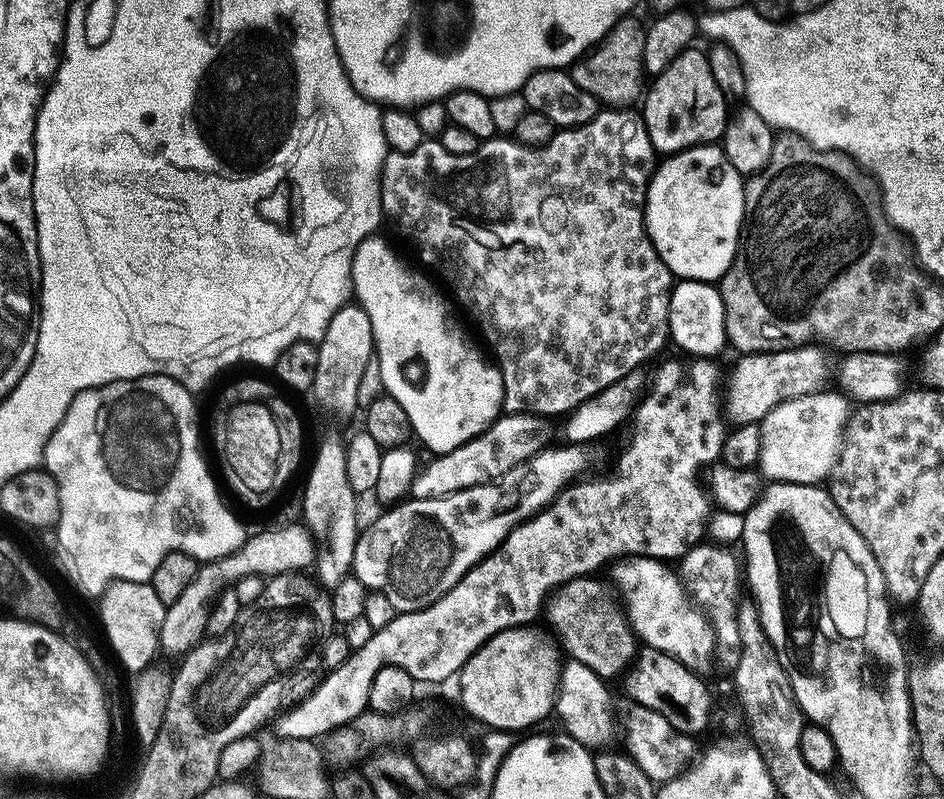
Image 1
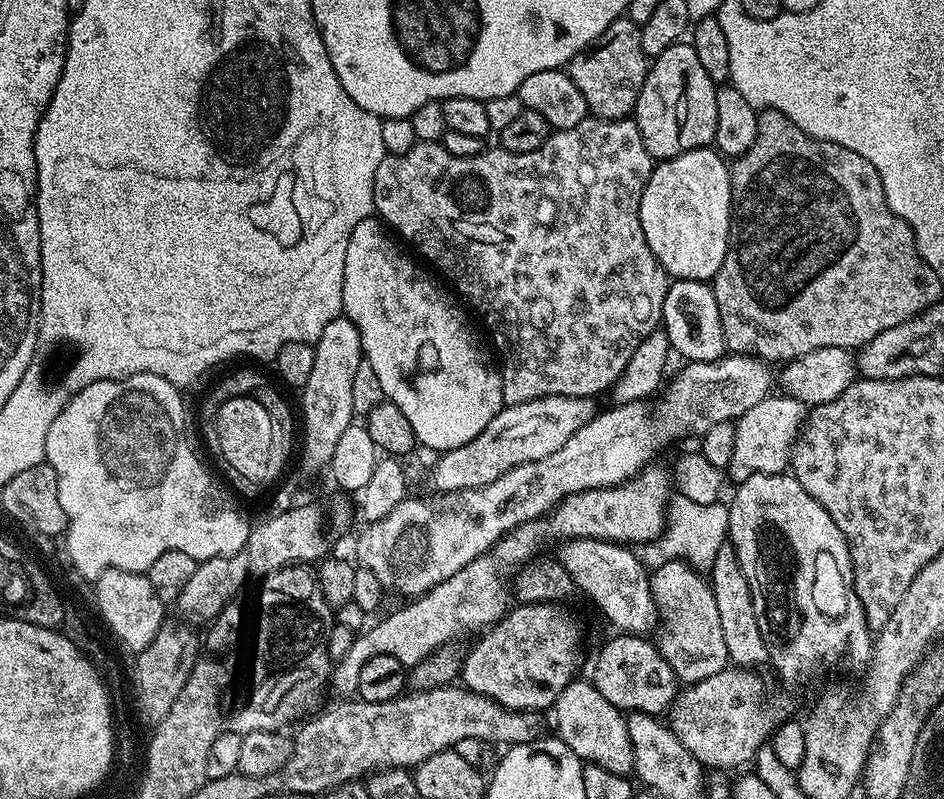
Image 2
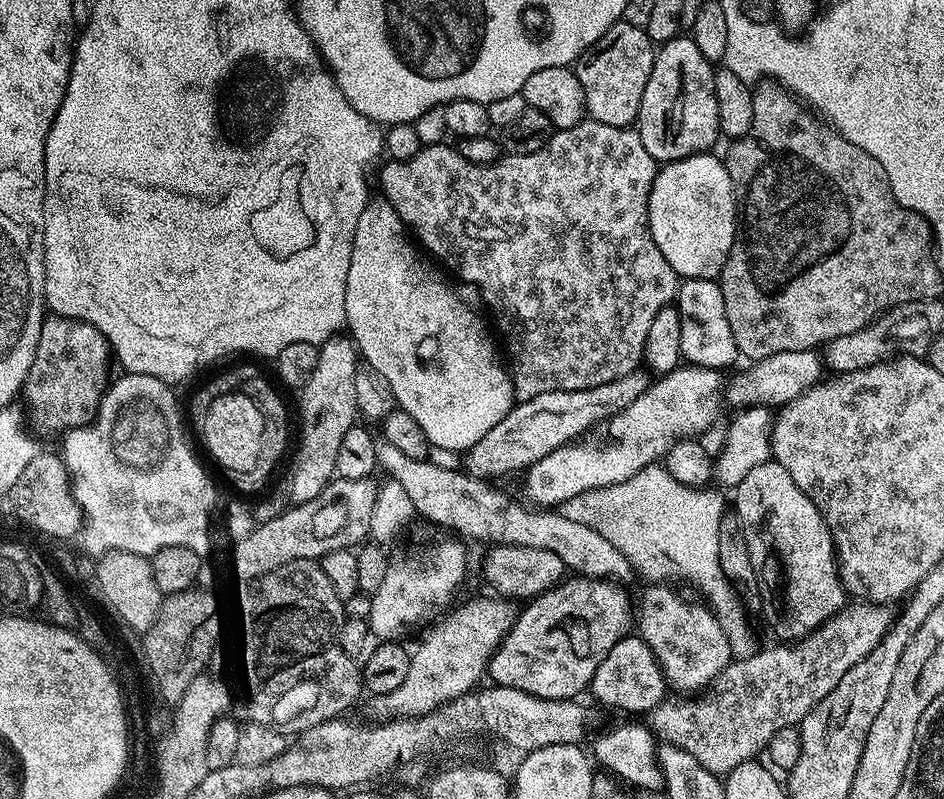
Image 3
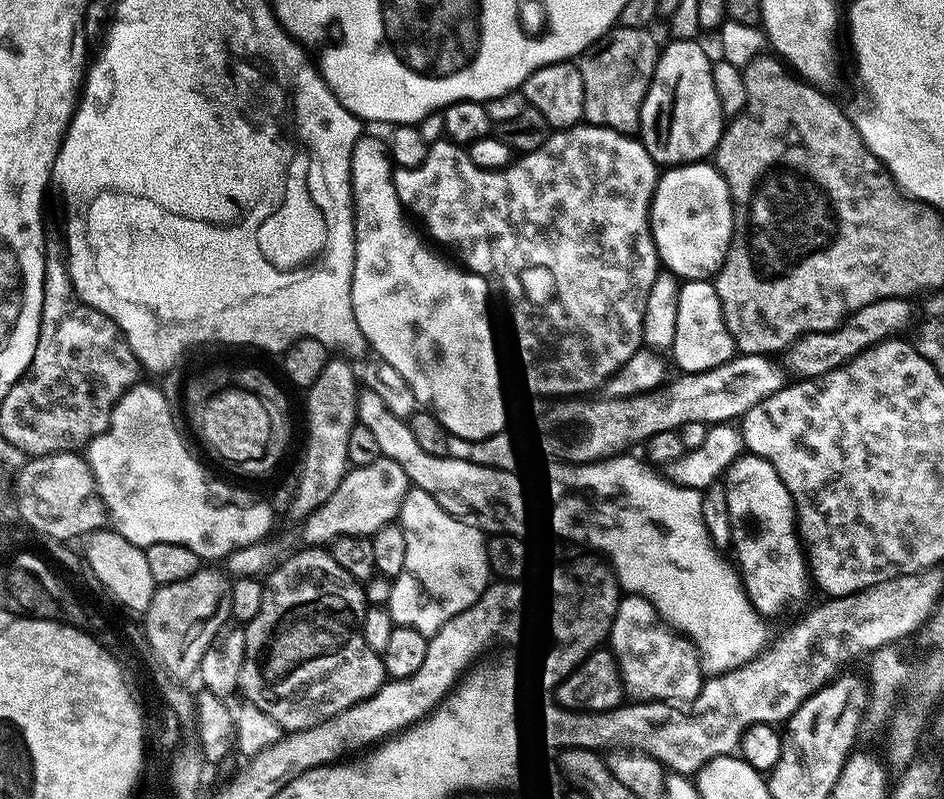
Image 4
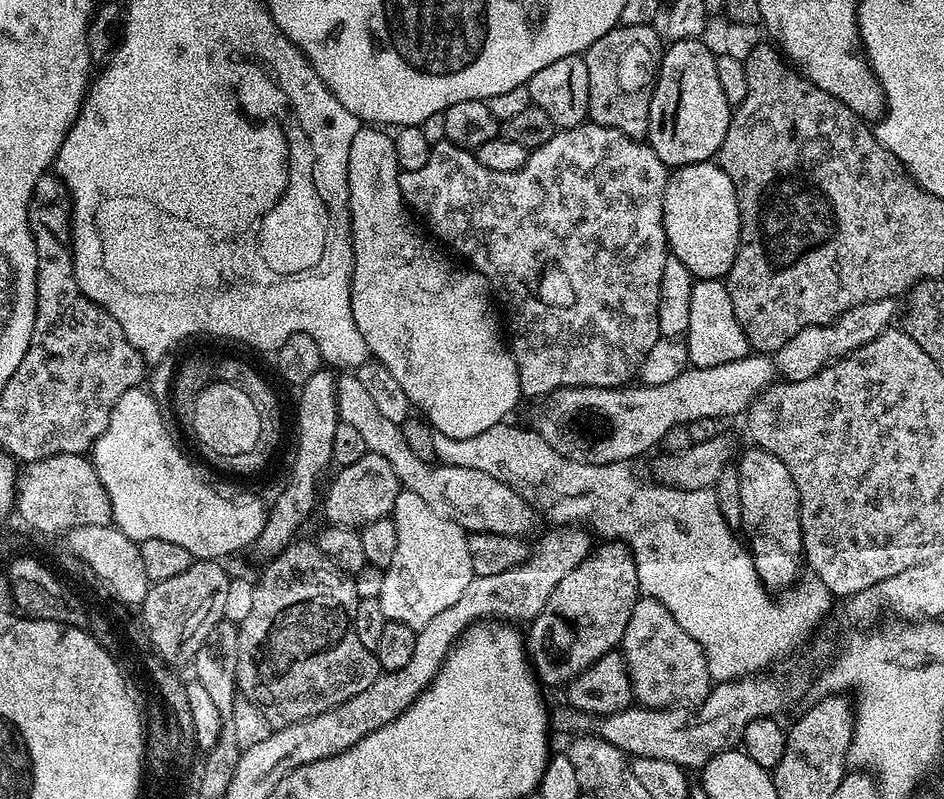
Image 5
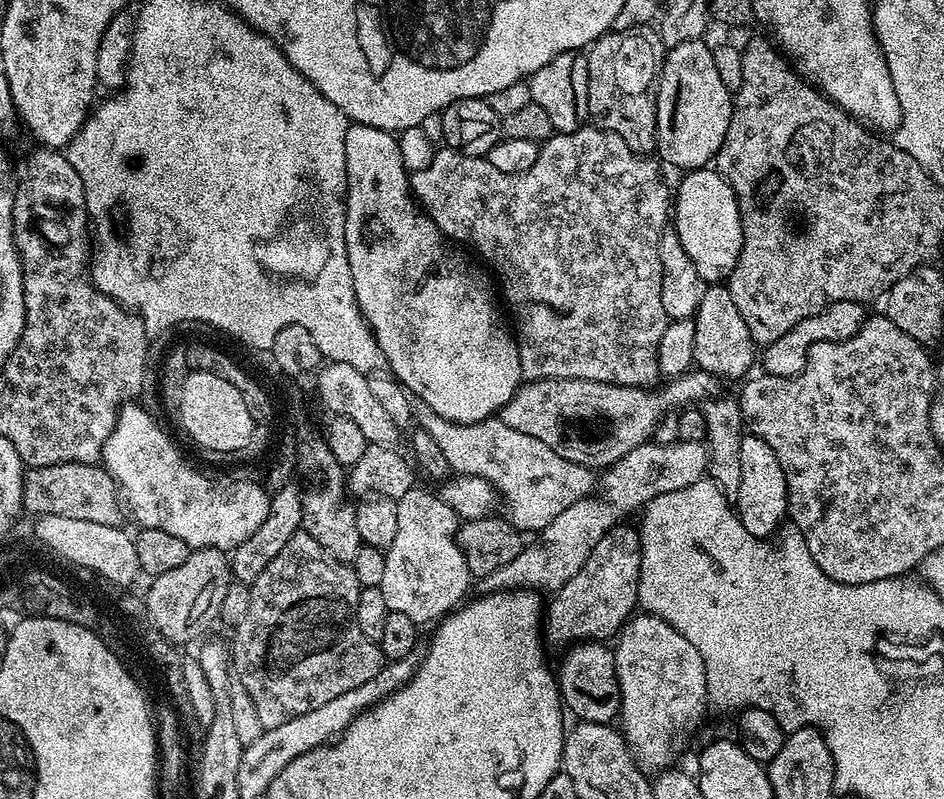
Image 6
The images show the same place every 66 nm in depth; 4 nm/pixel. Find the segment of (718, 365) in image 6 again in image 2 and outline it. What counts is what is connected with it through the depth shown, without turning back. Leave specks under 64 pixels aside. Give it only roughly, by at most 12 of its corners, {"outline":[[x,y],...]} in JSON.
{"outline":[[673,279],[662,330],[685,361],[725,355],[711,283]]}

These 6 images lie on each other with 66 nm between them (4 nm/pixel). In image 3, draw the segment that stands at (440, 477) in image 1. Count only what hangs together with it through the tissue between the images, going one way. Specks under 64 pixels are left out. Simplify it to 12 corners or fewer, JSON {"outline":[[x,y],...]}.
{"outline":[[640,370],[590,390],[519,401],[467,449],[487,481],[523,473],[603,425],[638,394]]}

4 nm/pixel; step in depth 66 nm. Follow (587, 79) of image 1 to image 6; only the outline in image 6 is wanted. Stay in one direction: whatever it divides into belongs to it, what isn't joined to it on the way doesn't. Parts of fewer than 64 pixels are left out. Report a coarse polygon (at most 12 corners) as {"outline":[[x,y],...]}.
{"outline":[[655,27],[586,49],[588,115],[632,152],[656,152]]}

